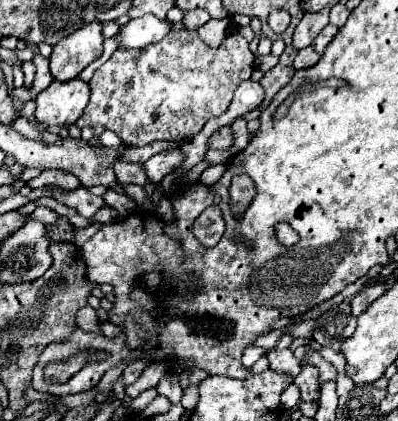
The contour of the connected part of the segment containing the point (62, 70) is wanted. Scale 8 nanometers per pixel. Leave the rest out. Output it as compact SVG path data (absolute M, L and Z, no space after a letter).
M88 23L80 31L68 35L52 47L50 73L56 81L70 81L80 75L84 67L102 55L102 29L100 23Z

